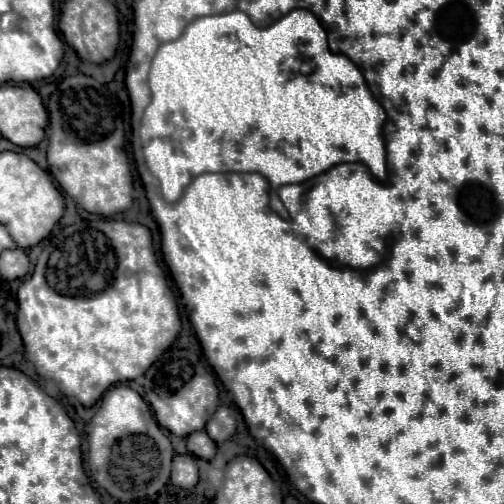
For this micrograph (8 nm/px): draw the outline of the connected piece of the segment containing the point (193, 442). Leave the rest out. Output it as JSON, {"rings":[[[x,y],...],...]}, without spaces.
{"rings":[[[194,431],[186,439],[188,439],[188,453],[206,461],[210,461],[216,455],[216,443],[208,437],[206,431]]]}

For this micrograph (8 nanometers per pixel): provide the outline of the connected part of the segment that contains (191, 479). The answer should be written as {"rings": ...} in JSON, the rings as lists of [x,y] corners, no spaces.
{"rings":[[[176,455],[172,461],[172,483],[182,489],[192,489],[198,483],[198,467],[192,455]]]}

